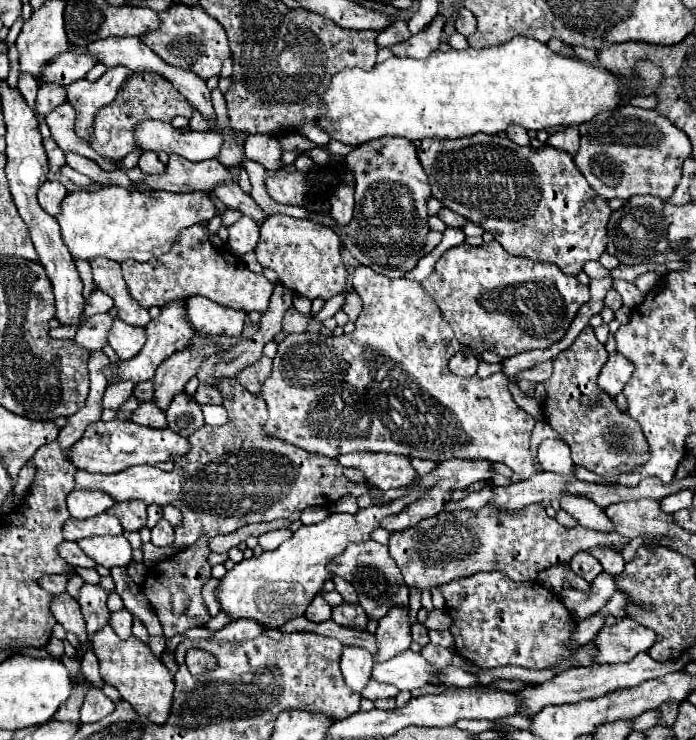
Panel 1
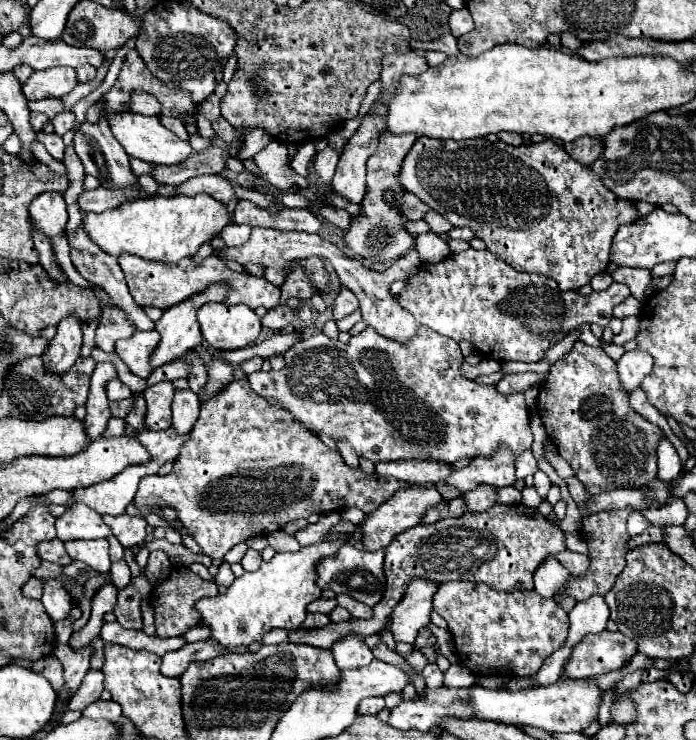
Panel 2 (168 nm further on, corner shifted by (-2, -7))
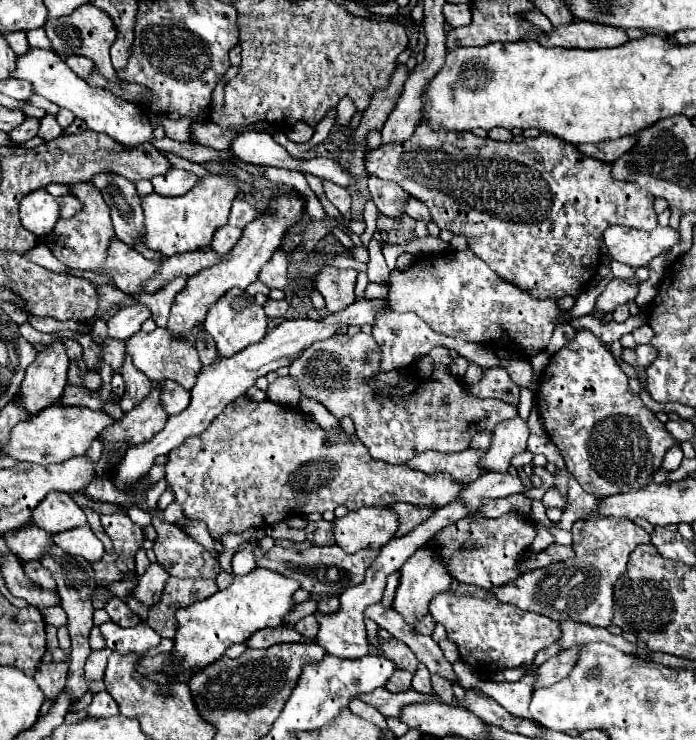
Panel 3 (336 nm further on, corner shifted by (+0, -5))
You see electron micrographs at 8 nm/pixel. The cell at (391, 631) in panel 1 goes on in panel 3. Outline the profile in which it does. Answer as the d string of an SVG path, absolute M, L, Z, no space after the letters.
M422 546L400 570L402 578L400 578L400 586L396 590L396 598L394 598L394 608L396 612L400 612L406 622L410 626L414 626L422 616L428 614L428 604L432 600L434 594L440 594L444 590L450 588L450 574L446 574L446 566L442 566L442 562L438 562L438 558L434 558L434 554L430 556L430 550L426 550L426 546Z

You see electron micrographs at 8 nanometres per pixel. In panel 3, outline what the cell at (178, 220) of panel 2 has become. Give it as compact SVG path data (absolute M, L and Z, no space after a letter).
M210 172L204 178L198 180L198 186L190 190L184 196L176 198L164 198L158 194L150 194L142 198L142 208L146 214L146 234L144 234L144 244L150 250L162 252L164 256L172 254L182 254L182 252L194 252L212 242L212 236L218 228L226 226L230 206L234 198L238 196L240 188L236 182L228 178L224 172Z

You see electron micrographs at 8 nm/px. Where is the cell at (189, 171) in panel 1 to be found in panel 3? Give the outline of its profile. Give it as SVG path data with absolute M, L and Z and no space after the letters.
M66 194L66 196L60 196L56 202L60 204L60 218L74 216L76 212L80 212L80 210L82 210L82 204L78 202L78 198L74 200L70 194Z

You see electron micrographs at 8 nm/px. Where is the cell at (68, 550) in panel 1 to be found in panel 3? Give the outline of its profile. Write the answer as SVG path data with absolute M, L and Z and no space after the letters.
M26 526L6 532L2 534L2 538L10 548L10 552L14 552L24 562L40 560L40 556L46 554L46 550L52 546L52 534L46 534L36 526Z

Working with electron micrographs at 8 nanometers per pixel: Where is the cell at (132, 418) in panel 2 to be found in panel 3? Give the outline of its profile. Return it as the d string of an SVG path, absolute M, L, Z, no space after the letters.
M126 356L126 362L122 362L120 374L122 374L124 382L126 382L126 392L120 398L120 406L122 406L124 412L128 412L150 394L152 382L130 362L128 356Z

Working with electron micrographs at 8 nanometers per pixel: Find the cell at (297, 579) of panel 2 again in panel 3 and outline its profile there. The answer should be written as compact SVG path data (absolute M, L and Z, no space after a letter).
M256 568L250 574L234 576L234 582L226 590L218 590L210 598L196 602L188 608L176 610L176 638L172 648L172 658L162 668L170 680L182 672L202 670L208 664L224 656L232 644L242 644L256 630L282 626L286 614L294 608L292 594L300 588L296 580L288 580L278 572Z

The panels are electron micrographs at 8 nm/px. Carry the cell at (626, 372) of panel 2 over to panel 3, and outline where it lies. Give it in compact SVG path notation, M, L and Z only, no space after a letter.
M644 344L636 348L636 356L638 356L638 366L650 366L650 362L654 362L654 358L658 356L658 352L654 350L652 344Z

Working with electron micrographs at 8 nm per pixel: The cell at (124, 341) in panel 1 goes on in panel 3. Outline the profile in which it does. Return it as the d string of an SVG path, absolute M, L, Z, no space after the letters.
M156 328L150 334L138 332L132 338L128 338L126 354L132 358L134 366L138 370L142 370L152 382L160 382L160 380L170 378L170 380L176 380L178 384L182 384L188 390L194 386L194 378L198 376L198 370L200 370L198 352L188 342L188 338L170 338L170 332L164 330L164 328Z

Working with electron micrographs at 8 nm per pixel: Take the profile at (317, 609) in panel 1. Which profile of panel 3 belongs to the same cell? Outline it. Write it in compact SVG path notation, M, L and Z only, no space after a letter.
M306 616L306 618L302 618L302 620L300 620L300 622L296 622L292 628L294 628L294 630L298 630L302 636L306 636L306 638L310 638L310 640L316 640L318 622L316 622L316 618L314 618L314 616Z

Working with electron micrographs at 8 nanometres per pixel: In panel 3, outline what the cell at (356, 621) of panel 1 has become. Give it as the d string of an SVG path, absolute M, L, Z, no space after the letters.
M324 596L318 600L318 612L322 612L322 614L332 614L338 608L340 608L338 596Z

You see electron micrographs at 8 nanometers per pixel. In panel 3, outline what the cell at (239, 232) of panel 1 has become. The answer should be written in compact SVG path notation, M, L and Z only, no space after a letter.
M222 226L216 230L212 242L210 242L210 248L216 252L216 254L228 254L234 244L238 242L238 238L242 236L242 230L240 228L234 228L234 226Z

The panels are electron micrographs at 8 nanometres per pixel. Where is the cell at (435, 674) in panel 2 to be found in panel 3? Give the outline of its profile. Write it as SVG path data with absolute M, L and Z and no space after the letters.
M424 664L418 666L416 674L414 674L414 680L412 680L412 688L414 690L420 690L422 694L430 694L432 692L432 686L430 686L430 672Z

